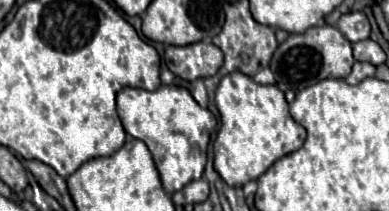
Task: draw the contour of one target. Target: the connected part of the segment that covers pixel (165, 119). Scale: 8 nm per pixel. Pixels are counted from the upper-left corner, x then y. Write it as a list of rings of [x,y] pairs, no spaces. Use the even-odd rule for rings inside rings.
[[[160,85],[156,91],[124,87],[116,95],[116,111],[126,133],[148,145],[166,193],[172,195],[188,185],[188,181],[202,177],[216,117],[208,109],[200,107],[188,89],[176,85]]]

